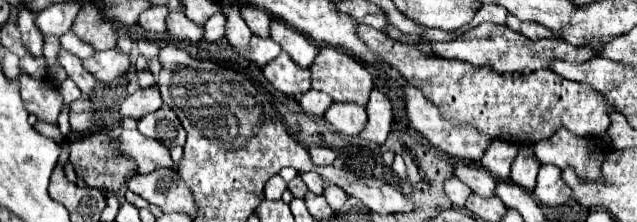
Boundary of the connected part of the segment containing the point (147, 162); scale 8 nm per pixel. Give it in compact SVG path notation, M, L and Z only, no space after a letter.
M123 128L119 136L119 150L125 158L137 164L137 174L147 174L153 168L171 168L173 160L163 144L145 138L137 128Z

